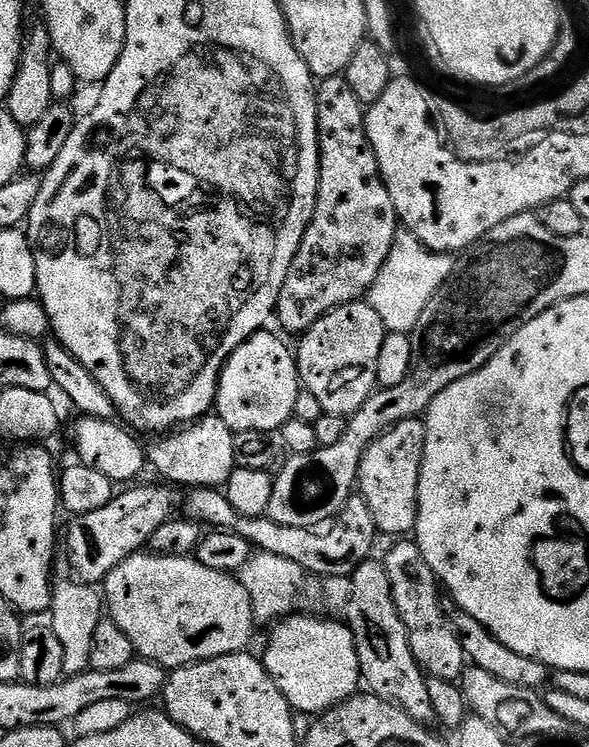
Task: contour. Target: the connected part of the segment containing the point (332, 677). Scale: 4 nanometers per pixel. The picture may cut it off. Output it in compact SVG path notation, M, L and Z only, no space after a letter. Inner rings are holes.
M289 614L275 627L262 663L293 710L323 714L357 695L362 684L360 663L356 639L347 623L339 624L336 618L321 618L316 614Z

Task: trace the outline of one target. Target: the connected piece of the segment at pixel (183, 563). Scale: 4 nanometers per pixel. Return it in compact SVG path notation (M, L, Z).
M141 550L136 555L123 560L104 579L102 582L102 599L106 605L107 615L116 623L118 630L122 630L122 634L126 634L126 638L130 638L136 656L145 660L153 660L154 663L161 664L165 670L184 668L188 664L199 664L202 660L213 660L219 656L229 656L235 652L245 651L249 647L247 644L252 640L252 631L258 627L258 621L250 606L250 594L246 594L246 586L242 586L233 573L210 570L210 566L202 566L202 562L198 562L192 556L158 556L151 551Z

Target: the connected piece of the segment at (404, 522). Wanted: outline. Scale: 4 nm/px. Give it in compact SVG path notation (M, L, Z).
M423 419L403 420L398 422L386 434L382 434L366 450L360 463L360 478L358 481L359 495L363 496L366 506L370 506L370 514L374 514L374 522L381 533L392 538L404 538L416 527L418 514L418 486L420 485L420 471L422 458L426 446L426 424Z

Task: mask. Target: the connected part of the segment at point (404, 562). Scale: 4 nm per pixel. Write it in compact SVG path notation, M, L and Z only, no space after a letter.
M404 538L393 544L396 545L382 556L382 563L386 578L390 578L394 606L398 606L398 614L408 631L410 650L431 679L459 681L464 674L466 657L456 627L446 612L444 616L444 608L440 605L442 585L436 579L434 570L430 570L422 550L415 542Z

